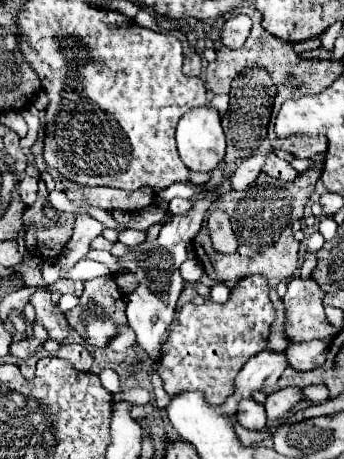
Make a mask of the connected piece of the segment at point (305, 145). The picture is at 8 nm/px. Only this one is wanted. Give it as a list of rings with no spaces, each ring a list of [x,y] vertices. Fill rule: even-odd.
[[[271,119],[271,131],[269,131],[269,139],[271,139],[271,145],[273,149],[285,149],[289,151],[291,155],[299,157],[299,159],[307,159],[307,157],[313,157],[317,153],[325,153],[327,149],[327,141],[325,137],[311,137],[311,139],[297,139],[297,137],[291,137],[291,141],[279,141],[273,133],[273,119]]]

